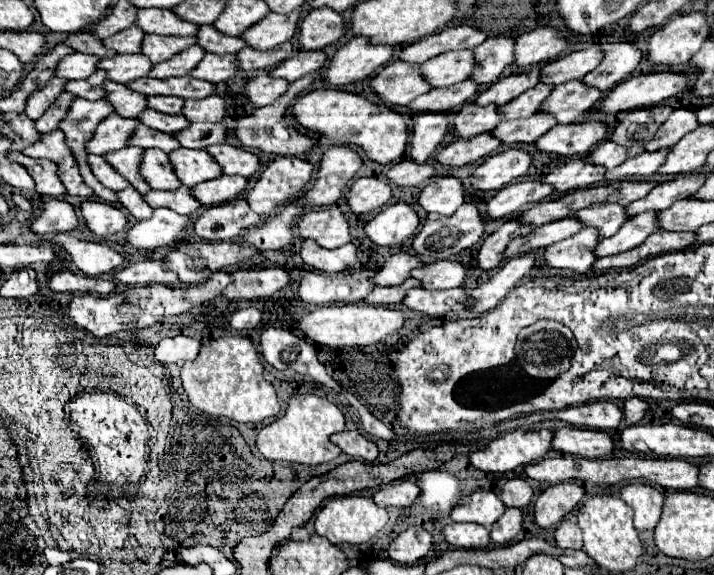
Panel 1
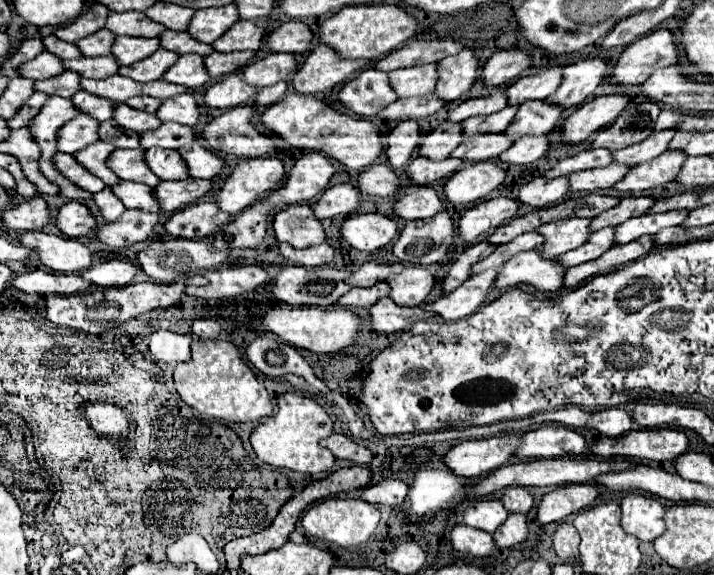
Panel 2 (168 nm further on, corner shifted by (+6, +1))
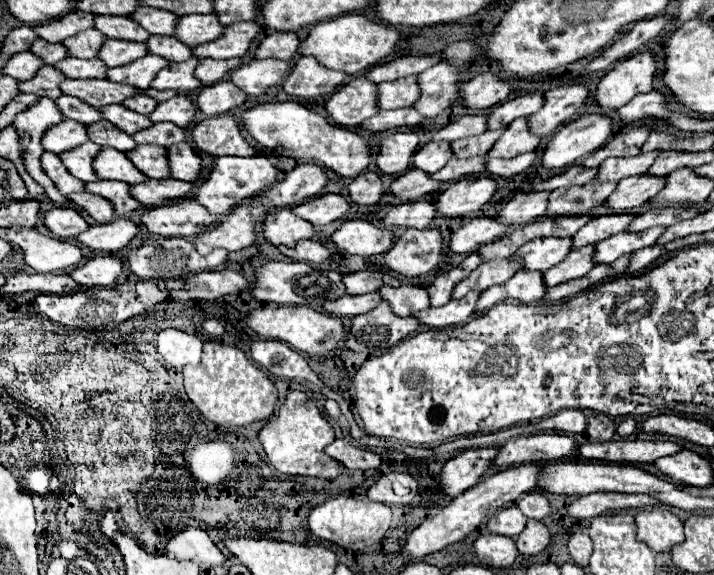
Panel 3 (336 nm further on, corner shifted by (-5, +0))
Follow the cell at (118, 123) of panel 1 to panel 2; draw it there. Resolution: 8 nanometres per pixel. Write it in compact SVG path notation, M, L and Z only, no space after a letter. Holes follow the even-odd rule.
M77 115L57 131L57 151L73 153L87 147L89 143L97 143L97 127L99 121L89 119L89 115Z

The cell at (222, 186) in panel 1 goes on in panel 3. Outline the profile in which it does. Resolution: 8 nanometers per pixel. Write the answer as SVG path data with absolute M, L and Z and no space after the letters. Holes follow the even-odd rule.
M166 178L166 180L146 180L142 184L136 184L130 188L130 194L136 200L140 200L144 206L154 208L172 200L186 198L194 190L196 190L194 182L180 182L174 178Z

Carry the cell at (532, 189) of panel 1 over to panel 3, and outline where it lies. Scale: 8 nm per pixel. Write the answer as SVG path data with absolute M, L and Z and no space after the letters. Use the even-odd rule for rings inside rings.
M472 218L452 234L450 250L456 254L472 254L482 244L488 244L504 234L508 234L508 224L500 224L496 218Z

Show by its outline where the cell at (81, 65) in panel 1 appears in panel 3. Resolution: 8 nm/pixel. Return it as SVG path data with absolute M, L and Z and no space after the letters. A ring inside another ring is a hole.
M22 52L20 56L12 56L6 66L4 72L10 74L12 78L24 82L24 80L32 80L32 76L44 66L44 60L40 60L40 56L32 56L32 52Z

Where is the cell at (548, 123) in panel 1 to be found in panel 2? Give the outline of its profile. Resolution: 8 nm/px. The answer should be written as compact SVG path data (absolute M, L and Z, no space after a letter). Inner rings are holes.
M497 133L497 135L471 135L467 137L449 157L457 157L457 159L465 159L465 161L491 161L497 159L497 155L501 155L501 151L509 149L511 143L515 139L509 139L509 135L505 133Z

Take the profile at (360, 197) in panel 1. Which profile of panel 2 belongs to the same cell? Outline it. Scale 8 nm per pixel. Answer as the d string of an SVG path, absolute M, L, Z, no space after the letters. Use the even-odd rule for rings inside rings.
M349 183L333 185L311 205L311 209L319 221L325 221L337 215L353 213L359 205L359 197L361 193L357 191L357 187L351 187Z

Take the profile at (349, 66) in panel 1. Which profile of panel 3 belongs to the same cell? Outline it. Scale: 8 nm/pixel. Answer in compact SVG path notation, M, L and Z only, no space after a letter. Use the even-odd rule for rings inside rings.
M302 56L286 78L284 90L294 98L320 98L336 92L336 88L340 88L344 82L346 72L324 68L310 56Z

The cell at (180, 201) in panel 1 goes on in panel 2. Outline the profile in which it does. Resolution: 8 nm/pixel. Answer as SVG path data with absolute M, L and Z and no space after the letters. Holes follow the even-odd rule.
M119 181L117 185L111 185L109 189L127 209L141 209L151 213L159 211L157 201L151 195L151 187L145 187L141 183L131 183L131 181Z

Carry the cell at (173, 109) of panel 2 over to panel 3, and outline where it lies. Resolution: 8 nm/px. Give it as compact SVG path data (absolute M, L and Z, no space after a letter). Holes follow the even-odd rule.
M184 94L174 96L168 102L160 102L158 108L150 114L152 122L174 122L176 126L188 128L196 120L196 106Z

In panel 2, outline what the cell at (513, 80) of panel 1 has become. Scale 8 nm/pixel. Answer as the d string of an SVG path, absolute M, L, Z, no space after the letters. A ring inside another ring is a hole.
M499 87L489 97L479 97L479 99L469 99L469 101L459 103L455 109L449 111L447 121L461 123L461 121L475 117L475 115L491 115L491 113L501 111L505 107L505 91L507 91L505 87Z

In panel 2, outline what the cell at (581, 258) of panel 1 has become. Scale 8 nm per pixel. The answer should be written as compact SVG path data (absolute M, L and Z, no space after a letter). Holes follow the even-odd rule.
M525 251L511 257L503 269L497 271L493 287L507 289L517 285L531 285L535 291L557 291L565 271L557 267L555 259L541 259L539 251Z

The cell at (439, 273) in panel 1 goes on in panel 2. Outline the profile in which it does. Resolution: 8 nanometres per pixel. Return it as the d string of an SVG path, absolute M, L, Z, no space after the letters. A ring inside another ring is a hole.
M405 267L399 275L389 275L389 297L399 307L417 307L425 301L435 285L433 275L425 267Z

